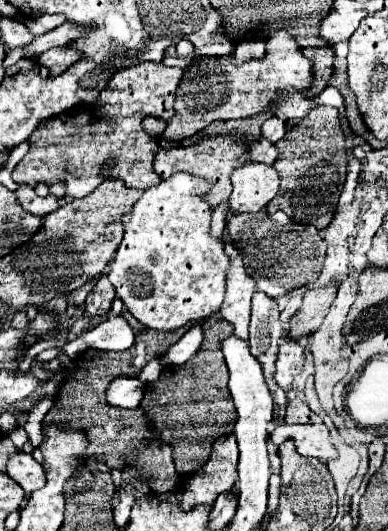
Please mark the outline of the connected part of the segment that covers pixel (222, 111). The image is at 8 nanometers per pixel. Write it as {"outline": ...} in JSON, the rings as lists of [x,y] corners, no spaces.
{"outline":[[[280,29],[266,39],[266,55],[262,59],[236,63],[232,55],[196,57],[180,79],[174,101],[176,115],[168,121],[160,145],[172,149],[182,139],[196,135],[214,121],[244,119],[262,111],[272,111],[274,117],[282,121],[304,119],[314,109],[312,97],[304,95],[312,83],[312,61],[300,53],[300,47],[286,29]]]}

